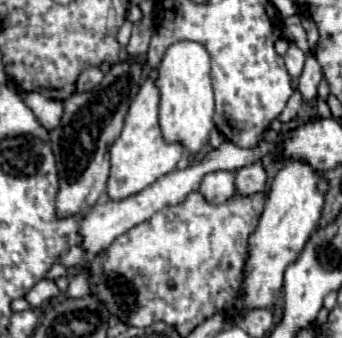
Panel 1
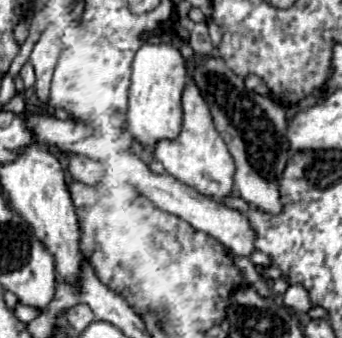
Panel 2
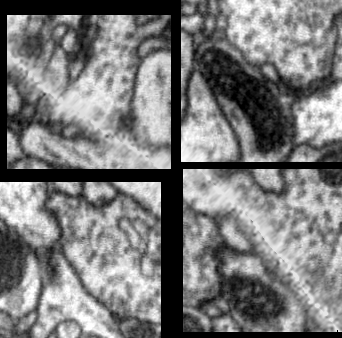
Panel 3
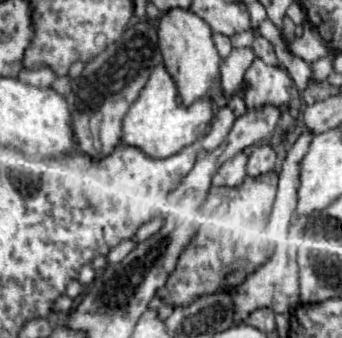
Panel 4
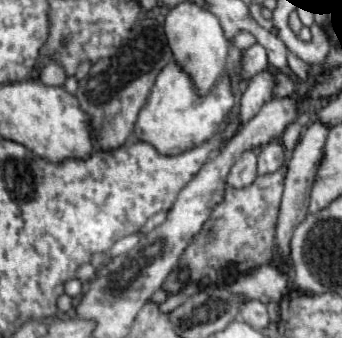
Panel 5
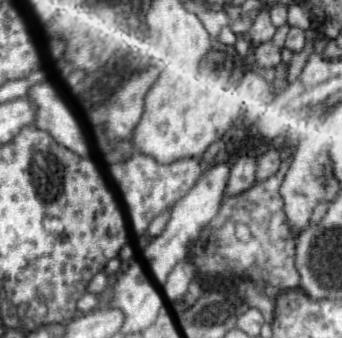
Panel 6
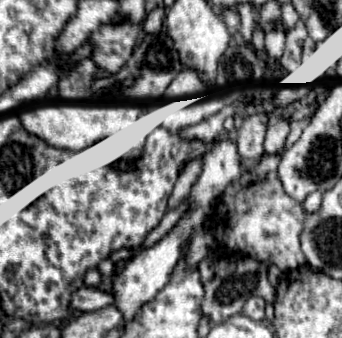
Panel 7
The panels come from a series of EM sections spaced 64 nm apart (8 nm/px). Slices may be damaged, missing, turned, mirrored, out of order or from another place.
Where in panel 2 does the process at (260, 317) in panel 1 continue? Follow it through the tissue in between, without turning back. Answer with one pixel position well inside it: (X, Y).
(79, 317)

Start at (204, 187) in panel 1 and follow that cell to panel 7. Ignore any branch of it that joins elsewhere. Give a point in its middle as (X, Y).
(250, 142)

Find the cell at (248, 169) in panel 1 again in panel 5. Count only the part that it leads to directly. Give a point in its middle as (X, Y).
(271, 159)

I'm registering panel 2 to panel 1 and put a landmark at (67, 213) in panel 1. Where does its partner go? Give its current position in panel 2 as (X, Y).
(277, 220)

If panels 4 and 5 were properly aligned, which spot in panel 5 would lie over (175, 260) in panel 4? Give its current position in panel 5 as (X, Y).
(168, 259)

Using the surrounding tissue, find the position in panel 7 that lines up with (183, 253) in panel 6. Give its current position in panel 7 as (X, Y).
(195, 232)

